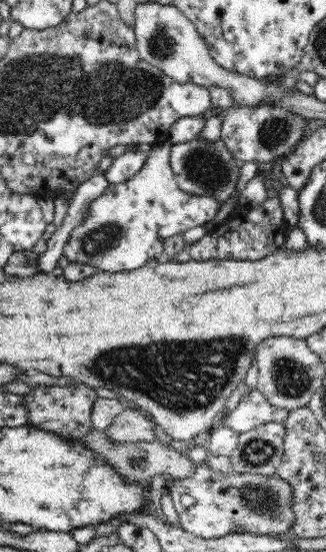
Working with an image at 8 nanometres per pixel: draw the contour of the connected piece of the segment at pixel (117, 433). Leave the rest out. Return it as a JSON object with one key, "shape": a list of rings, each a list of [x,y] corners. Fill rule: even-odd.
{"shape":[[[125,405],[125,409],[114,419],[113,425],[104,431],[114,443],[121,445],[139,441],[149,443],[155,442],[156,439],[154,425],[155,423],[141,410]]]}

